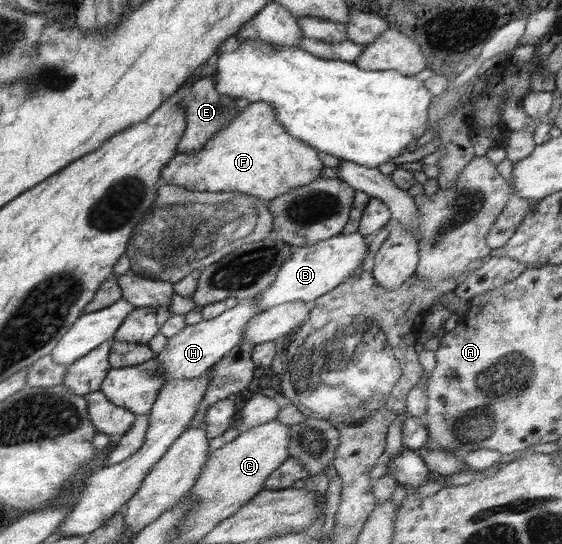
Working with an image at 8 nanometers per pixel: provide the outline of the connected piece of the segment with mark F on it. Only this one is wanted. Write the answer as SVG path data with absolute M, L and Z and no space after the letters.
M265 102L249 105L229 125L225 125L207 145L193 153L177 153L163 167L162 177L169 185L191 191L207 193L233 191L271 201L291 189L309 185L323 177L322 153L305 142L291 136L283 124L275 118L277 110Z

